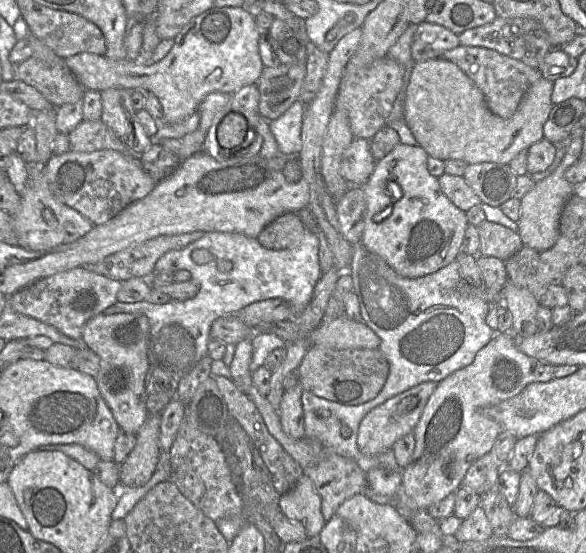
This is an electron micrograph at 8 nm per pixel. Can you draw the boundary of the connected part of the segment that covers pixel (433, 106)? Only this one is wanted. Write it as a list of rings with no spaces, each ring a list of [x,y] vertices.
[[[443,58],[416,62],[405,88],[404,122],[429,156],[443,161],[462,160],[467,164],[492,162],[509,165],[520,152],[544,139],[543,127],[554,106],[551,101],[553,82],[541,77],[525,93],[514,115],[502,119],[490,111],[482,91],[453,62]]]

